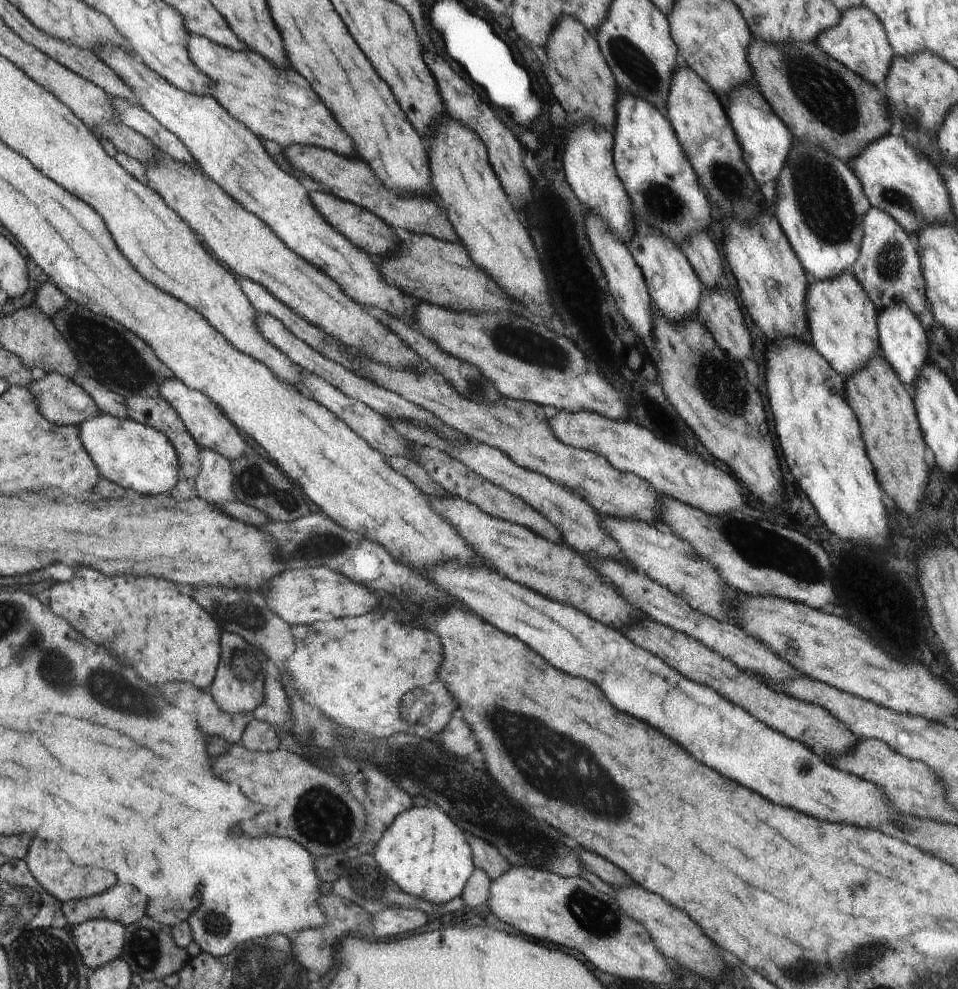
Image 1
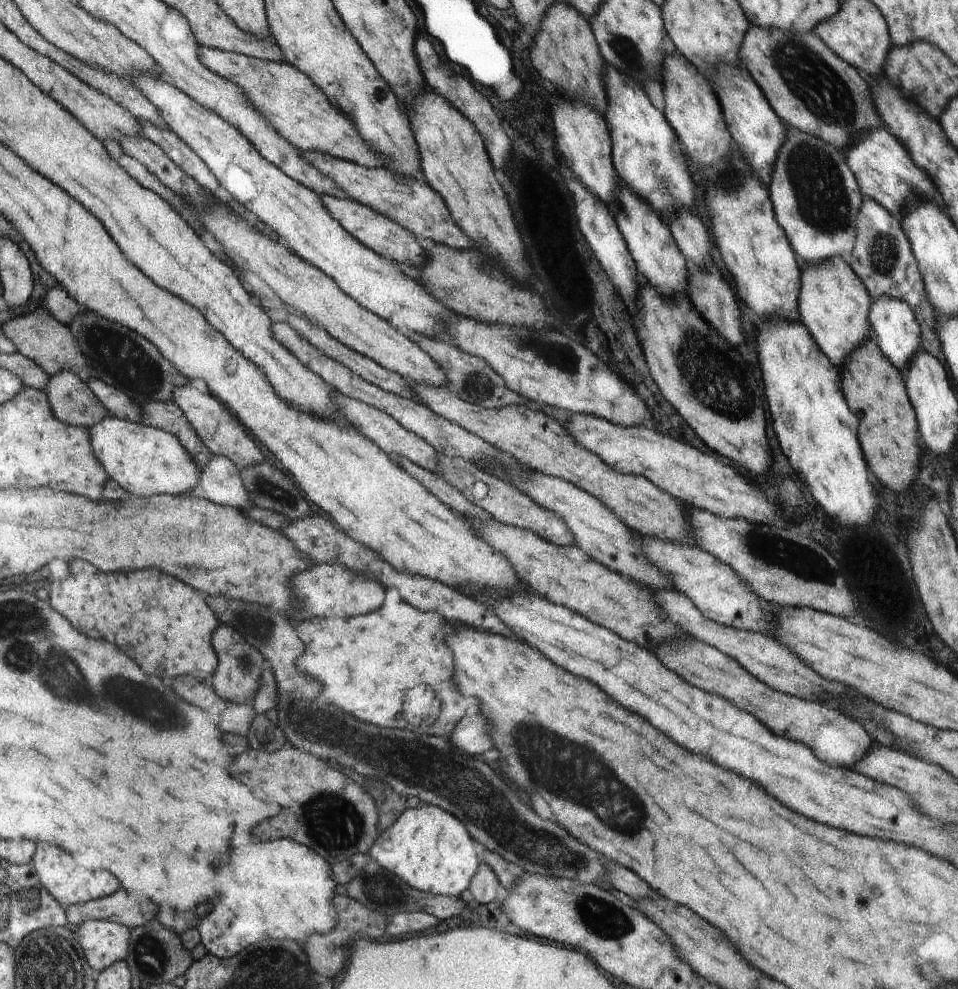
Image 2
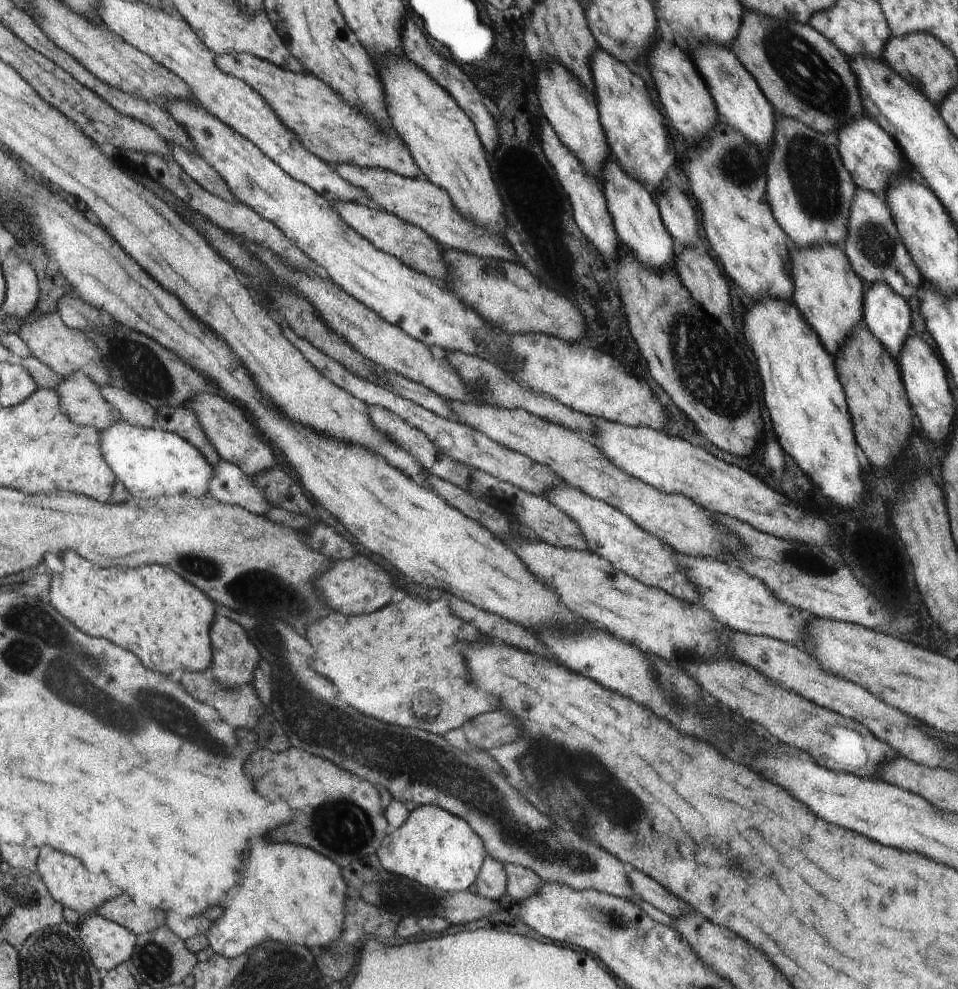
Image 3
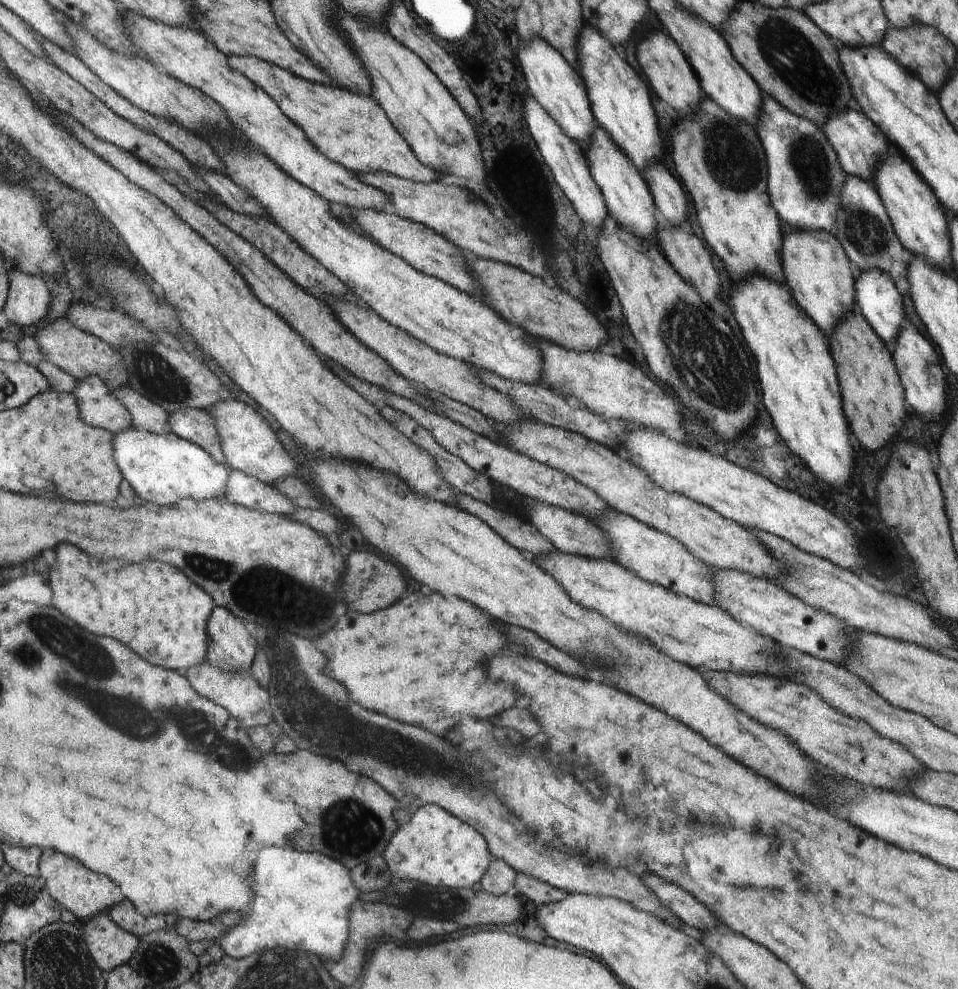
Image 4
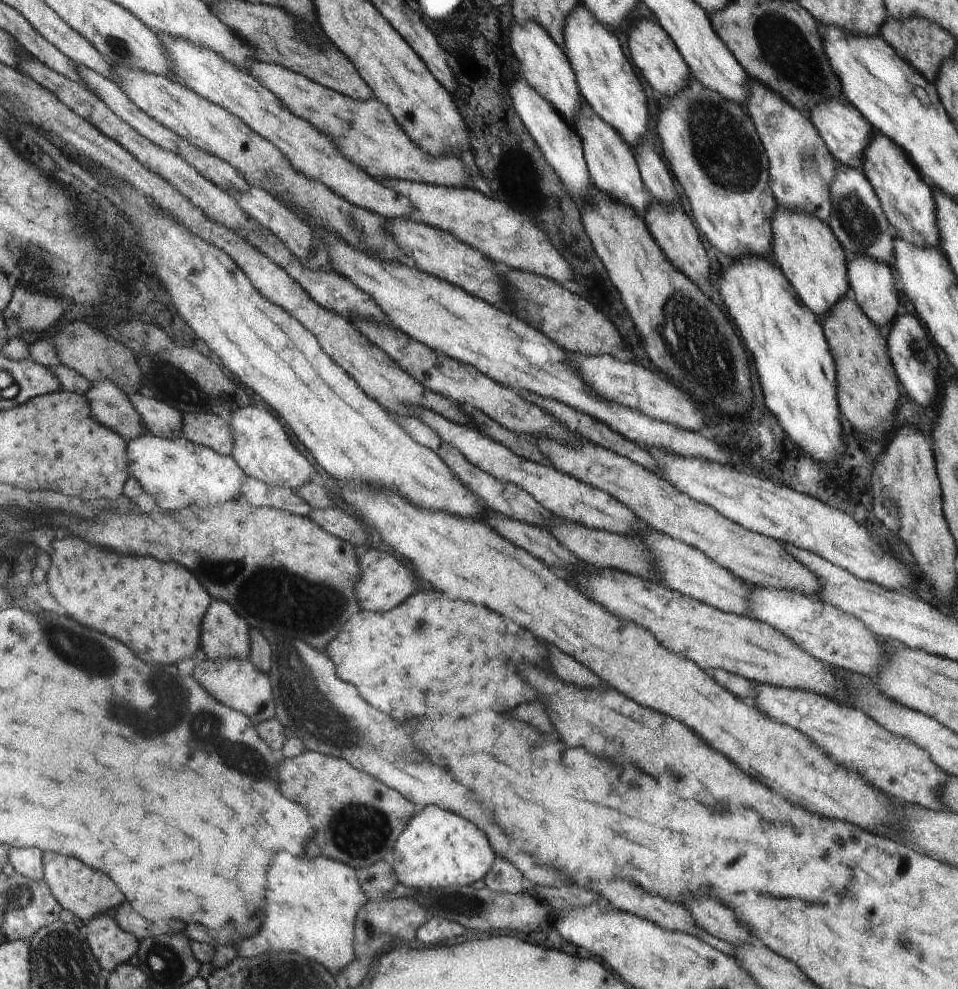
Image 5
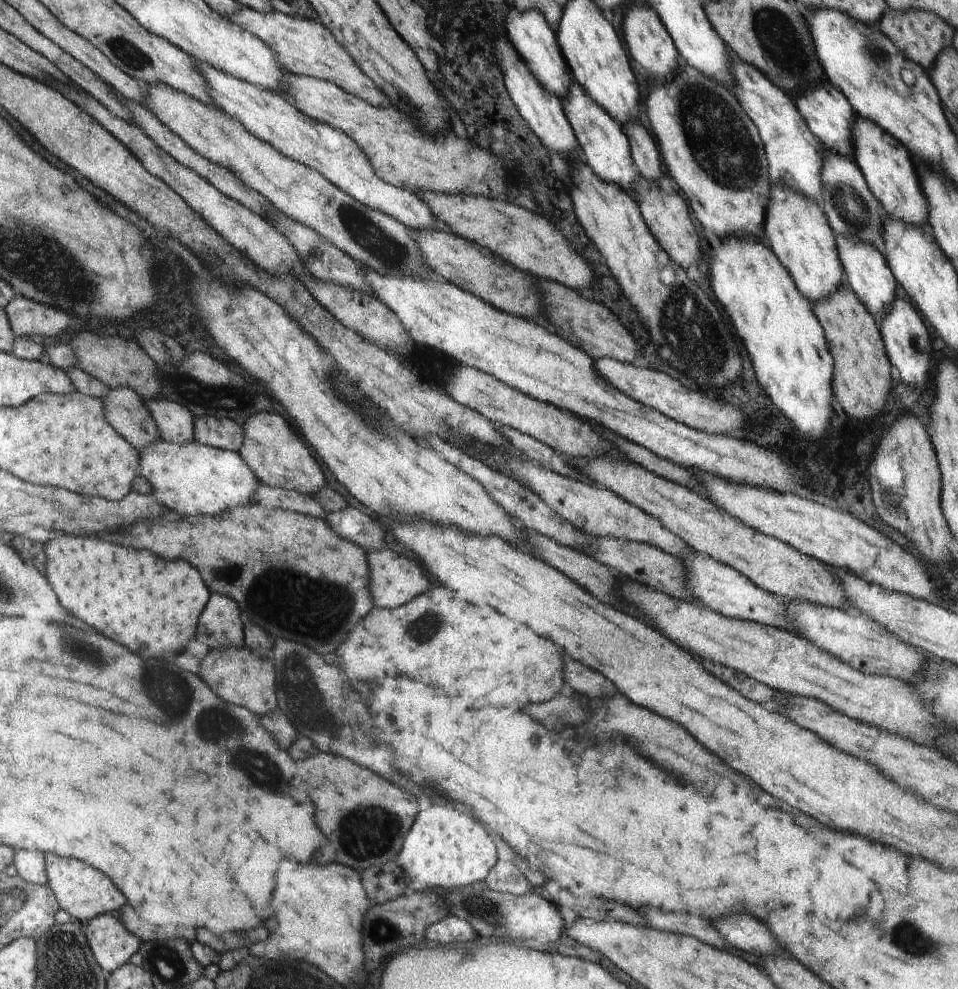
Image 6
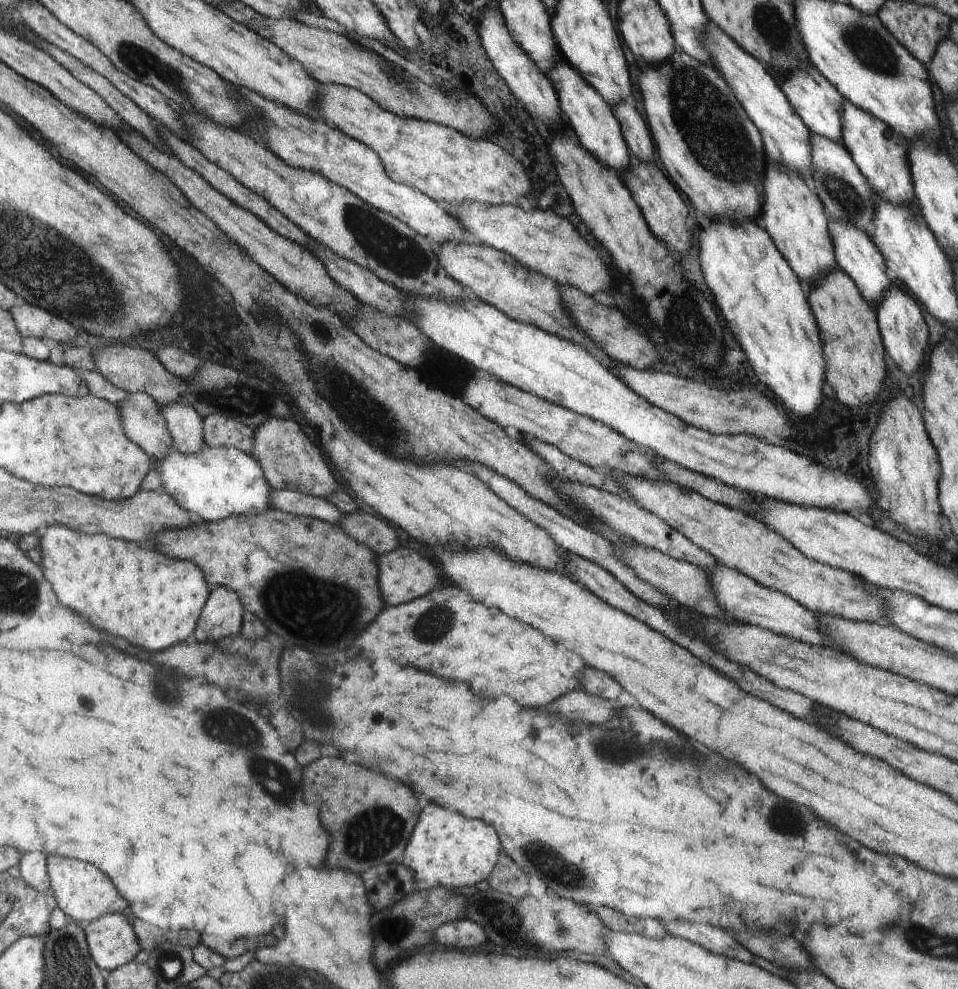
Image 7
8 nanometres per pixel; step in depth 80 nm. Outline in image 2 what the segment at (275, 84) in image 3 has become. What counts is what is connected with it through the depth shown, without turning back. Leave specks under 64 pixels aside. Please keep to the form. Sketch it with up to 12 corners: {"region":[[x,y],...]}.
{"region":[[201,46],[302,151],[385,158],[290,64]]}

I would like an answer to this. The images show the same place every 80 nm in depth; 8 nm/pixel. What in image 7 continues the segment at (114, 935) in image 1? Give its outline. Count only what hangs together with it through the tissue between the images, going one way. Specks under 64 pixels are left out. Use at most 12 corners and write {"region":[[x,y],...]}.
{"region":[[123,913],[82,926],[95,963],[110,972],[140,952]]}

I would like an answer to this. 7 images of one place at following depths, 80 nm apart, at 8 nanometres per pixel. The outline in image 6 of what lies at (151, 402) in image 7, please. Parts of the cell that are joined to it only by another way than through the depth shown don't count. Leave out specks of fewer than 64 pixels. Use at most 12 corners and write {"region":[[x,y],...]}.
{"region":[[144,398],[102,400],[108,422],[140,452],[162,439]]}

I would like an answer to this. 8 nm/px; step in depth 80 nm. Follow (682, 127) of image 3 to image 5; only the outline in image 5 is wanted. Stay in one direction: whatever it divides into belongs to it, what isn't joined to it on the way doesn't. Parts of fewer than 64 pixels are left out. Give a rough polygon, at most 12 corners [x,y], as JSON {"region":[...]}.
{"region":[[647,11],[627,50],[658,94],[672,96],[691,71]]}

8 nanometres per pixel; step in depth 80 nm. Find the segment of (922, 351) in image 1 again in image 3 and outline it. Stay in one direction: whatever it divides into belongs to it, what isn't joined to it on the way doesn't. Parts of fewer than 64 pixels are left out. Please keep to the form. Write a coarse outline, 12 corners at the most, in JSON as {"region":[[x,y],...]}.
{"region":[[864,285],[864,324],[892,356],[912,328],[906,299]]}

